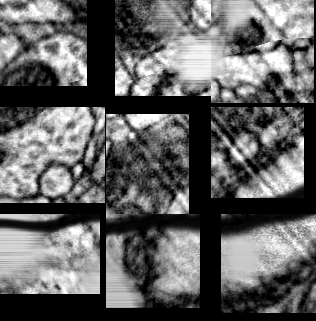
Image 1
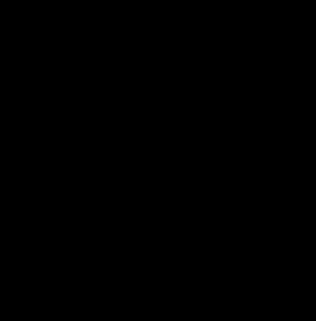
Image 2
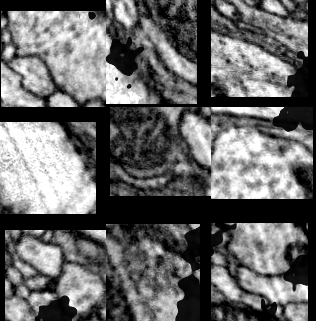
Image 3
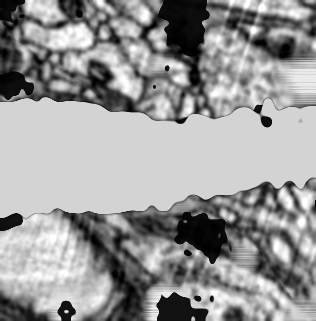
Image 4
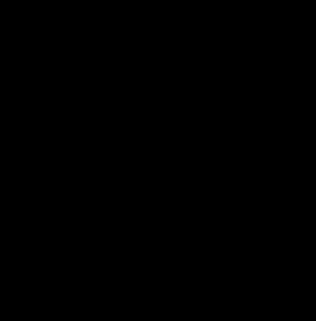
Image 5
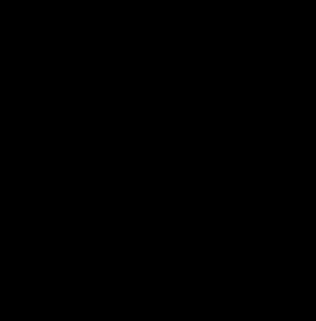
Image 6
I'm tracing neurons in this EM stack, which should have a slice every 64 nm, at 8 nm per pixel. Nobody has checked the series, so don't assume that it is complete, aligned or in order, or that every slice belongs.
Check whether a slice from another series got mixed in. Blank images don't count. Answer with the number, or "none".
none

